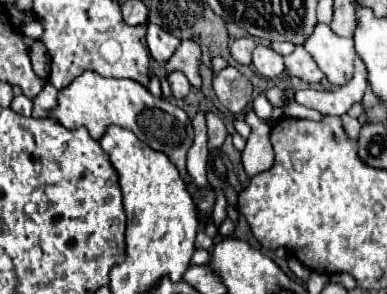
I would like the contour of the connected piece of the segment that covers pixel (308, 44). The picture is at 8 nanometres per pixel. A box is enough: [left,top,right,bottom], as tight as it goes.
[303,22,355,86]

